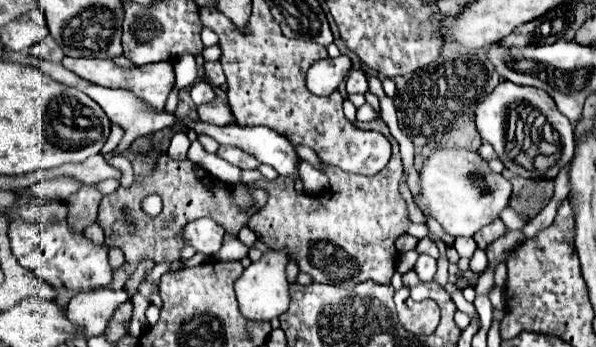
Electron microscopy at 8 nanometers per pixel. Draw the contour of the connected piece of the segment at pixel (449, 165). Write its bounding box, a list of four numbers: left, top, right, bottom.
[419,147,511,237]

